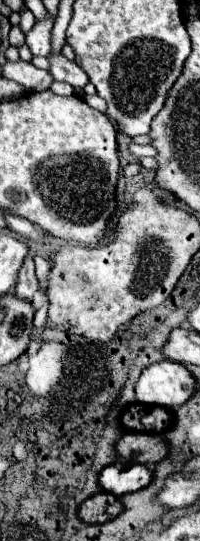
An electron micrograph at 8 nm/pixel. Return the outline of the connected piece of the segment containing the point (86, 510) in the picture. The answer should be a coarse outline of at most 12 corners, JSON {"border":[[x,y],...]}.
{"border":[[108,492],[86,498],[78,518],[102,524],[122,512],[122,504]]}

